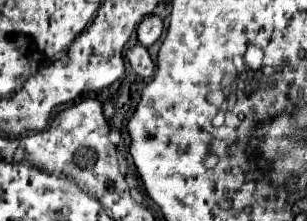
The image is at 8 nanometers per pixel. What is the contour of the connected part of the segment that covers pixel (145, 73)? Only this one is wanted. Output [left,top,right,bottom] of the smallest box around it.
[126,43,154,79]

